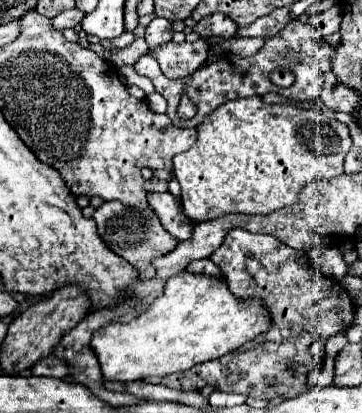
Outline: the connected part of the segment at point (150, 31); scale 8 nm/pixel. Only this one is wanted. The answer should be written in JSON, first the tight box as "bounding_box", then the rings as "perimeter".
{"bounding_box":[145,18,173,48],"perimeter":[[[155,18],[145,32],[145,40],[149,44],[149,48],[157,48],[159,44],[167,44],[173,38],[173,30],[171,30],[171,22],[163,20],[163,18]]]}

